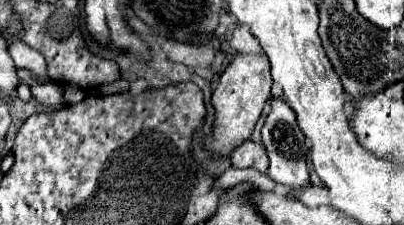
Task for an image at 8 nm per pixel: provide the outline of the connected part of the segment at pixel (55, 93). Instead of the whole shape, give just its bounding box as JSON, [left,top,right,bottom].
[17,69,65,109]

